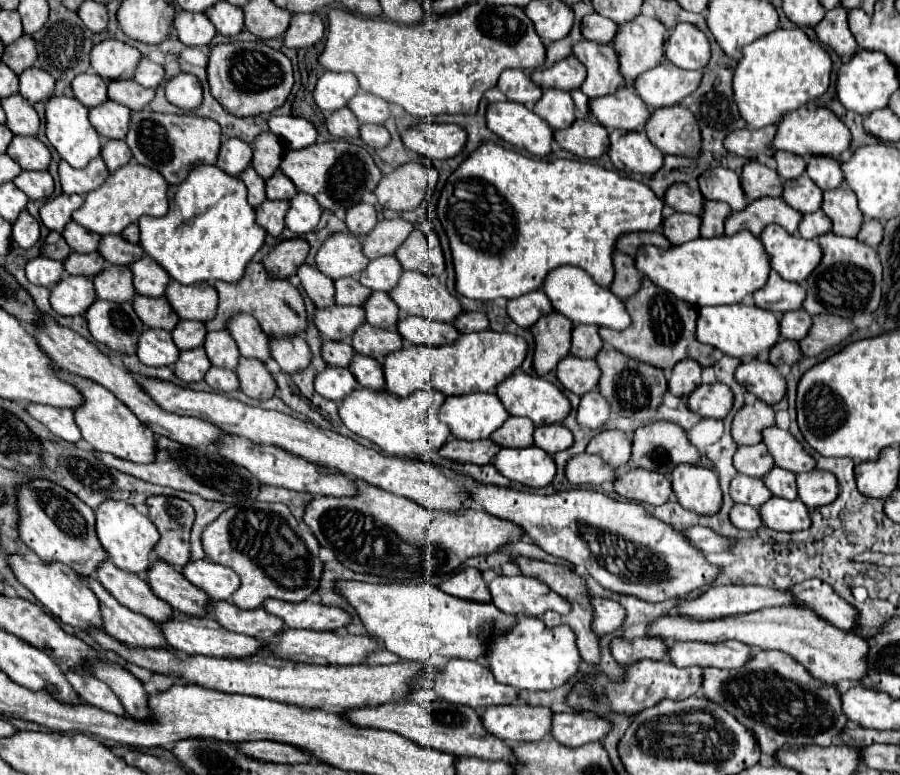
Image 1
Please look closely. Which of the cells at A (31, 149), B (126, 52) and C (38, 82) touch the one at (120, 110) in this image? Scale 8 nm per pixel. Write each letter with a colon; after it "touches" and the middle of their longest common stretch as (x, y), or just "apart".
A: apart
B: apart
C: apart

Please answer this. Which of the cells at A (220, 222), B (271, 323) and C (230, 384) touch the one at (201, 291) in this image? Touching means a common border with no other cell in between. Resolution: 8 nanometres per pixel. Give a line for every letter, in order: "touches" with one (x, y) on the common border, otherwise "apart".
A: touches (190, 284)
B: touches (217, 303)
C: apart

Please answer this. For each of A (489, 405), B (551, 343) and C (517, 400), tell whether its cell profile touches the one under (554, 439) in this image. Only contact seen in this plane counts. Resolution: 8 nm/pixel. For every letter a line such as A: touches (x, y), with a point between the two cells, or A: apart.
A: apart
B: apart
C: touches (548, 424)

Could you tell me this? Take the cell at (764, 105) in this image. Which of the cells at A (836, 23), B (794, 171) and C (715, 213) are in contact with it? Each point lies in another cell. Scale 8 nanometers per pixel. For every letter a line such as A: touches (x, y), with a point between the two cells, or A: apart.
A: touches (822, 45)
B: apart
C: apart

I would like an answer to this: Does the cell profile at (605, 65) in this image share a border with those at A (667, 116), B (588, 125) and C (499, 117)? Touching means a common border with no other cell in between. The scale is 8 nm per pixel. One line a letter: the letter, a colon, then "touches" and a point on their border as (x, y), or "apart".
A: apart
B: apart
C: apart

